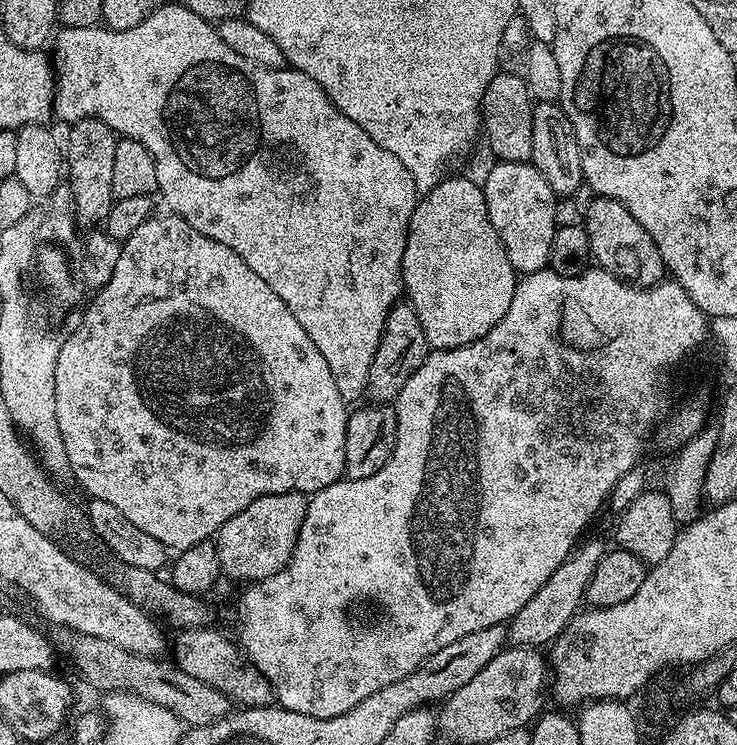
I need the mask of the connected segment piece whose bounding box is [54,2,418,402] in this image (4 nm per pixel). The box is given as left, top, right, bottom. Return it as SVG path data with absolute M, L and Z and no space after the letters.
M168 2L161 3L160 7L152 11L150 18L138 22L138 26L130 26L130 30L118 30L116 32L113 28L107 26L97 26L94 28L61 27L55 33L54 44L55 42L56 56L54 55L54 64L58 69L55 73L55 119L57 121L59 119L65 120L65 125L68 126L76 124L85 118L101 120L110 126L110 130L116 132L117 137L125 140L140 140L142 146L146 146L146 150L150 150L150 154L156 160L156 187L159 195L164 195L165 202L172 207L169 209L186 222L190 222L190 226L194 226L194 230L206 234L206 238L214 238L214 242L222 242L222 246L230 246L230 250L234 250L234 254L238 254L238 258L242 258L242 262L246 262L246 266L250 266L250 270L254 270L254 274L258 274L258 278L262 278L262 282L266 282L266 286L270 286L270 290L274 290L274 294L278 294L278 298L282 298L282 302L286 302L286 306L290 306L290 314L294 314L294 318L298 318L299 324L302 325L302 330L306 330L306 334L310 334L314 346L318 346L318 350L322 353L322 358L326 358L326 366L330 366L330 374L334 374L334 383L338 386L338 394L342 394L344 401L353 402L352 400L358 399L360 395L363 397L368 390L370 362L374 362L374 350L378 350L378 342L382 338L382 330L386 326L386 318L402 296L402 254L406 250L410 218L414 214L418 199L416 183L410 174L410 170L406 170L406 166L402 166L402 162L398 162L398 158L394 158L394 154L390 154L390 150L382 150L382 146L378 146L378 142L374 142L374 138L370 138L370 134L366 134L366 130L362 130L362 126L358 126L358 122L350 122L350 118L346 118L346 114L342 114L340 108L334 106L334 102L326 94L326 90L322 90L322 86L318 86L318 82L314 82L314 78L310 78L304 72L300 72L297 68L291 66L263 68L246 58L242 58L242 54L234 54L234 50L230 50L230 46L226 46L226 42L222 42L219 31L209 21L204 20L198 14L194 14L194 10L190 10L178 2L172 2L172 4L168 4Z

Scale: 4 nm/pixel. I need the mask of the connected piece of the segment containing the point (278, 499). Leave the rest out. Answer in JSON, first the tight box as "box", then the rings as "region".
{"box":[214,492,309,582],"region":[[[303,492],[270,494],[250,502],[246,510],[234,514],[234,518],[222,525],[214,537],[221,573],[243,582],[265,580],[278,574],[294,554],[308,501],[309,497]]]}

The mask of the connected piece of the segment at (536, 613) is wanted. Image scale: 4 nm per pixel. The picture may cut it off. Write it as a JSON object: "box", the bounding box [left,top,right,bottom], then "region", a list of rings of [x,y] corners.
{"box":[507,540,606,649],"region":[[[587,540],[573,551],[562,566],[558,566],[558,570],[554,570],[554,574],[550,574],[542,590],[538,590],[538,594],[534,594],[534,598],[530,598],[530,602],[526,602],[526,606],[522,606],[522,610],[518,610],[518,614],[512,617],[507,630],[509,641],[515,647],[543,649],[551,645],[564,633],[564,628],[577,612],[581,611],[590,578],[594,578],[594,570],[598,570],[598,562],[602,562],[606,551],[602,541]]]}

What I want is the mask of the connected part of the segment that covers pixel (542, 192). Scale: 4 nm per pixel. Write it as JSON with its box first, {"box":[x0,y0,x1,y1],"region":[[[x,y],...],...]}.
{"box":[482,160,558,274],"region":[[[502,160],[493,165],[488,177],[482,180],[482,187],[490,222],[494,230],[498,230],[506,258],[510,258],[510,266],[517,274],[545,271],[558,227],[557,194],[550,190],[546,178],[530,162]]]}

